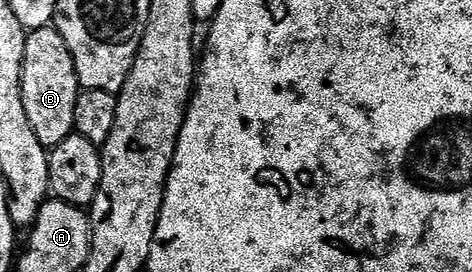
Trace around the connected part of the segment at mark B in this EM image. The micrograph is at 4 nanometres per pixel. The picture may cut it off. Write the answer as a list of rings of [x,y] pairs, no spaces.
[[[52,25],[33,30],[27,36],[22,52],[24,52],[22,88],[26,113],[41,145],[51,149],[62,145],[62,141],[69,139],[76,131],[76,107],[82,94],[76,62],[68,42]]]

